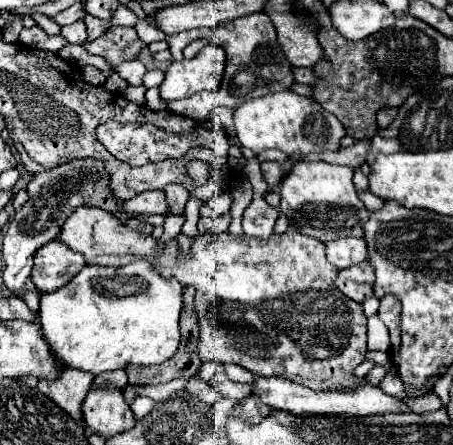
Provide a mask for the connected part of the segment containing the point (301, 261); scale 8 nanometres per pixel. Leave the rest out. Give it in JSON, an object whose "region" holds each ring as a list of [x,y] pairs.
{"region":[[[287,231],[283,235],[271,235],[269,239],[261,241],[261,239],[249,239],[247,235],[245,237],[233,237],[231,233],[221,233],[221,235],[197,235],[195,237],[195,243],[193,243],[193,255],[191,259],[187,261],[177,261],[177,243],[173,241],[171,245],[167,245],[165,253],[161,255],[159,261],[153,263],[153,267],[157,267],[157,271],[167,279],[167,277],[175,277],[179,279],[181,285],[191,285],[197,289],[197,303],[195,303],[195,311],[197,311],[197,317],[199,317],[199,345],[197,345],[197,353],[199,353],[199,359],[203,363],[207,361],[219,361],[219,363],[235,363],[235,365],[241,365],[245,369],[249,369],[251,373],[255,375],[263,375],[263,377],[271,377],[271,375],[277,375],[277,377],[285,377],[285,379],[291,379],[295,383],[301,383],[309,389],[315,389],[315,391],[321,391],[321,389],[327,389],[327,387],[333,387],[333,385],[339,385],[339,387],[353,387],[353,385],[359,385],[363,383],[361,379],[353,379],[353,369],[363,361],[363,353],[367,351],[367,345],[365,345],[365,339],[367,339],[367,329],[365,327],[357,327],[357,323],[353,321],[353,331],[351,327],[341,327],[341,329],[323,329],[323,327],[315,327],[315,329],[305,329],[301,327],[293,317],[291,317],[291,311],[287,311],[291,307],[291,301],[287,301],[287,295],[289,293],[323,293],[323,291],[337,291],[333,287],[333,277],[337,275],[337,269],[327,263],[325,259],[325,245],[309,235],[303,235],[299,231]]]}

